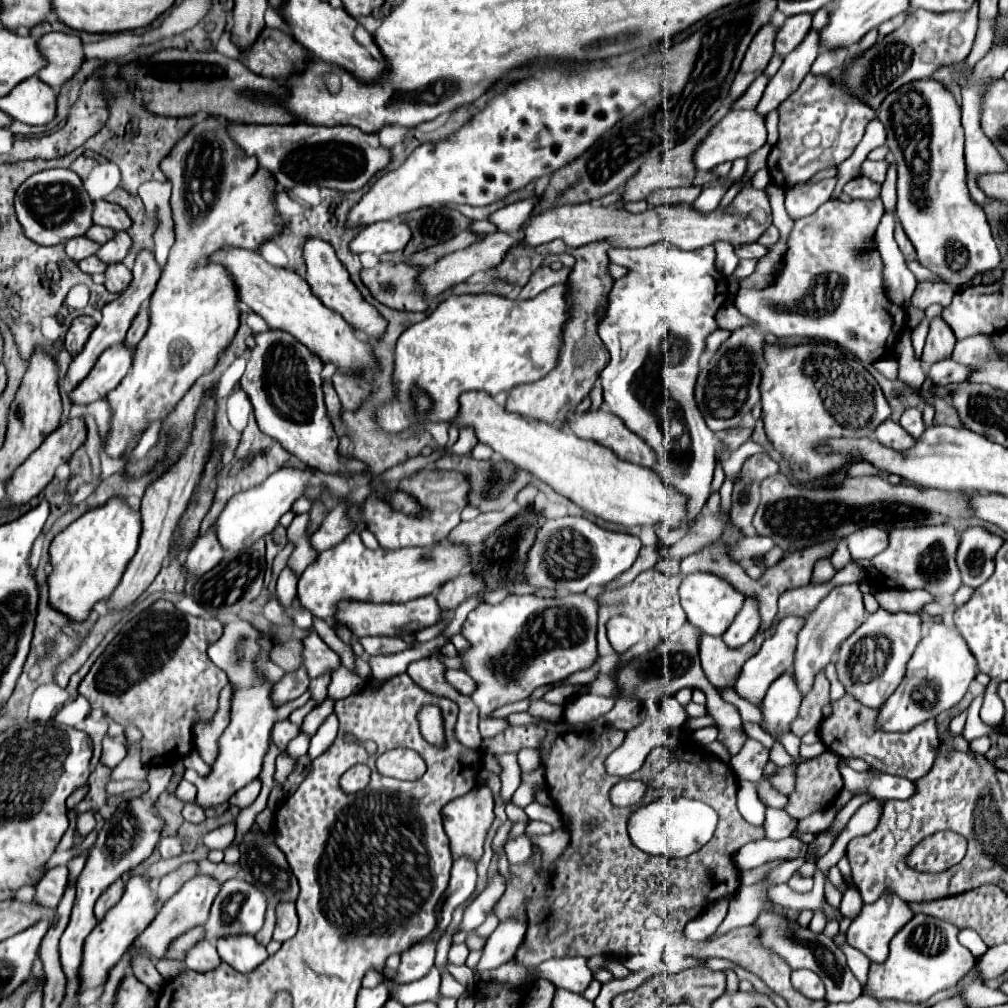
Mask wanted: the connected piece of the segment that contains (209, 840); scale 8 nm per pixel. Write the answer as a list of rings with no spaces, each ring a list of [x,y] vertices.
[[[235,823],[222,825],[204,836],[204,844],[209,849],[224,850],[232,844],[235,830]]]

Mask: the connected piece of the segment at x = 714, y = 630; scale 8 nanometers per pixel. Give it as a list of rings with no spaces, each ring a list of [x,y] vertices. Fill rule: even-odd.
[[[692,573],[692,575],[684,577],[678,591],[680,591],[682,609],[688,617],[688,621],[692,625],[696,625],[702,633],[716,635],[716,637],[724,635],[724,631],[730,627],[732,619],[738,615],[738,611],[744,603],[744,595],[740,591],[736,591],[728,581],[724,581],[712,573]]]

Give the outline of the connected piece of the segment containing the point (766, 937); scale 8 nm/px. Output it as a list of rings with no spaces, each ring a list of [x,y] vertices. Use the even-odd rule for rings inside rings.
[[[762,913],[754,925],[760,929],[760,937],[762,937],[764,947],[770,947],[778,955],[782,955],[790,963],[792,969],[810,969],[824,981],[826,999],[830,1003],[840,1003],[840,1001],[850,1003],[862,993],[858,979],[852,975],[852,971],[846,965],[844,953],[826,935],[814,935],[810,929],[802,929],[802,933],[800,933],[800,927],[796,921],[788,921],[784,917],[774,915],[774,913]]]

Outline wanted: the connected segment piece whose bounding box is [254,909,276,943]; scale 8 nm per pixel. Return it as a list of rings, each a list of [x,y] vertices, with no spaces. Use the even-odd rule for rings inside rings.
[[[270,909],[270,911],[266,913],[266,921],[264,921],[262,929],[260,929],[260,931],[258,931],[256,935],[254,935],[258,943],[270,943],[270,941],[272,941],[272,931],[274,931],[274,923],[276,923],[276,917],[274,917],[274,911]]]

